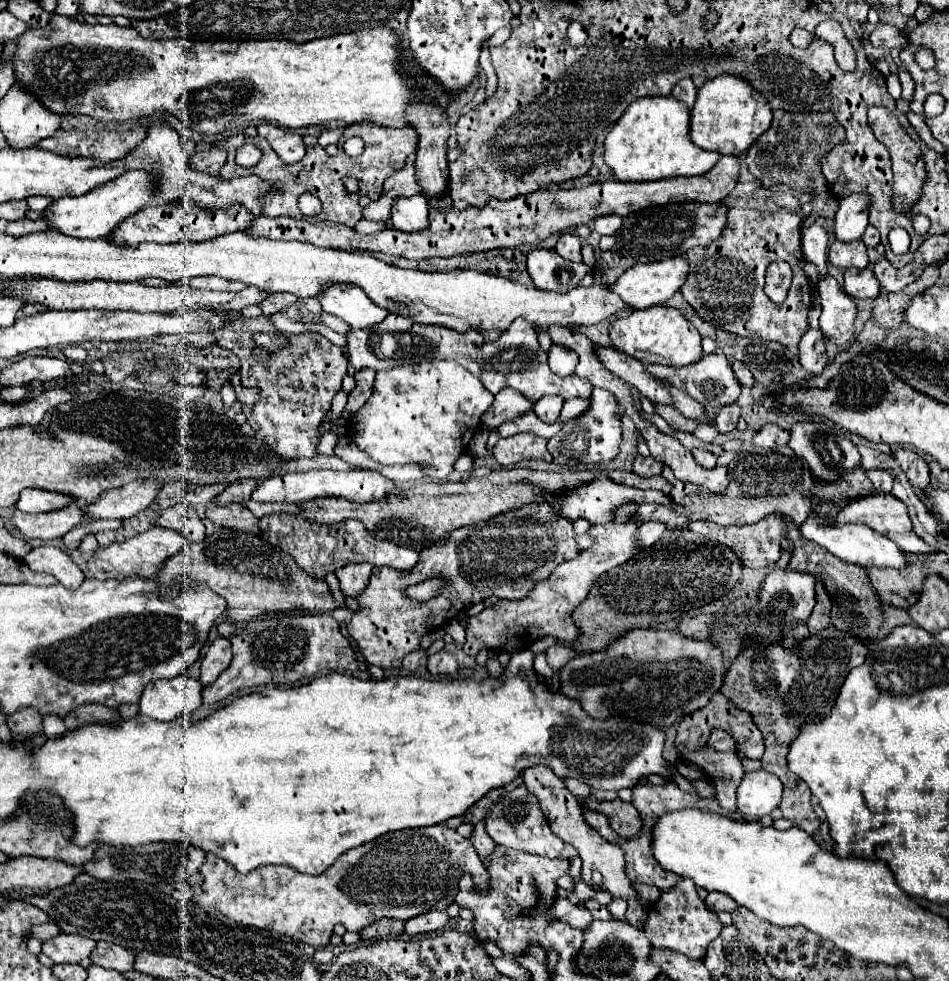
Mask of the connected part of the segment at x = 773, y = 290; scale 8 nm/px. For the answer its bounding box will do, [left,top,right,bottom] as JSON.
[766,262,792,302]

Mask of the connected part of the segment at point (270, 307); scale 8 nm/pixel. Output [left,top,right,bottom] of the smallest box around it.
[259,293,298,316]

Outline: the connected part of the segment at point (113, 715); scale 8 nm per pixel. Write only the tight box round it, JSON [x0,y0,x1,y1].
[64,704,120,730]

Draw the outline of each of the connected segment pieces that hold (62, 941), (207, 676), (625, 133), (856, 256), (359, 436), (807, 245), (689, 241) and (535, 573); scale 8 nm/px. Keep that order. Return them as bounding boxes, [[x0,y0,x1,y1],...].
[[42,934,96,964],[200,638,232,684],[604,96,720,182],[828,240,868,268],[348,360,492,480],[802,224,828,280],[602,202,728,286],[346,502,580,670]]

